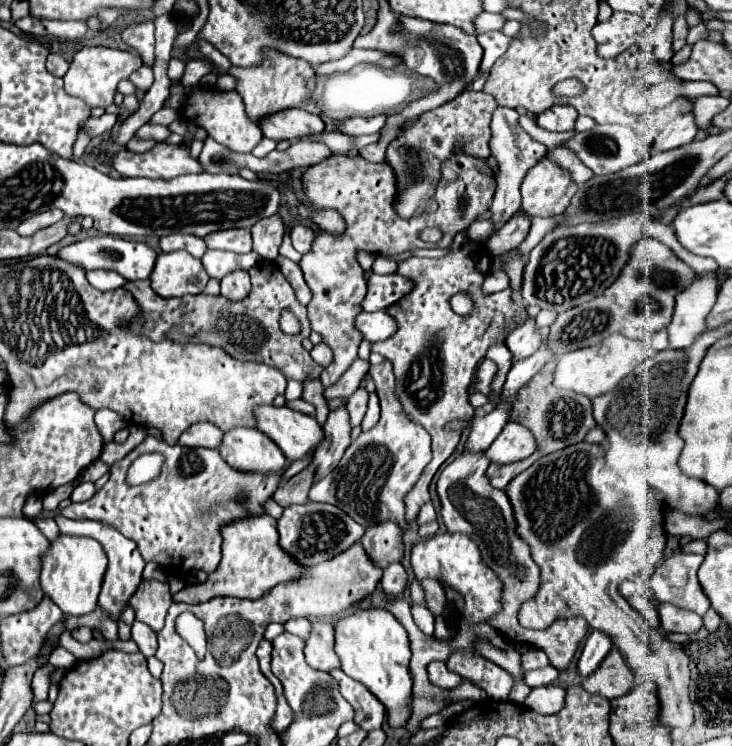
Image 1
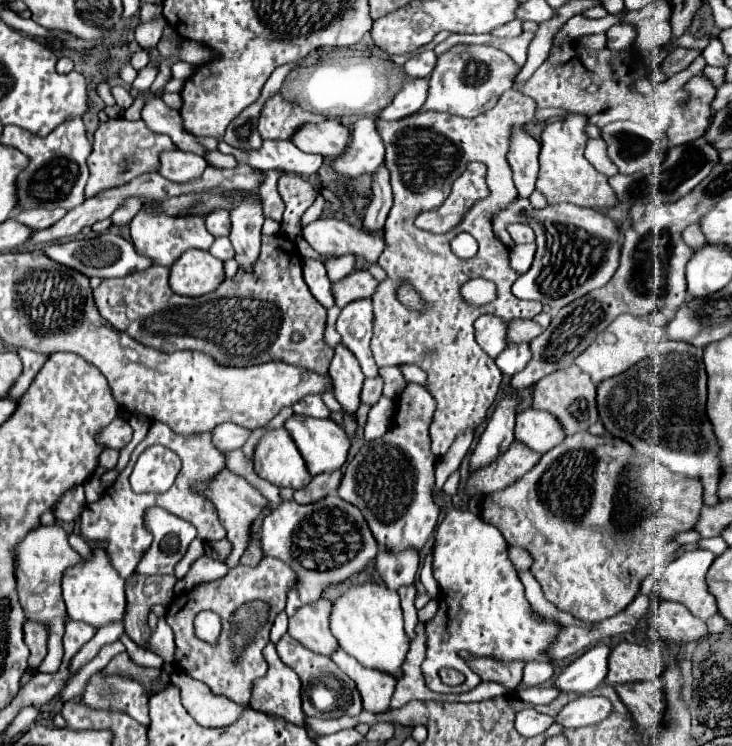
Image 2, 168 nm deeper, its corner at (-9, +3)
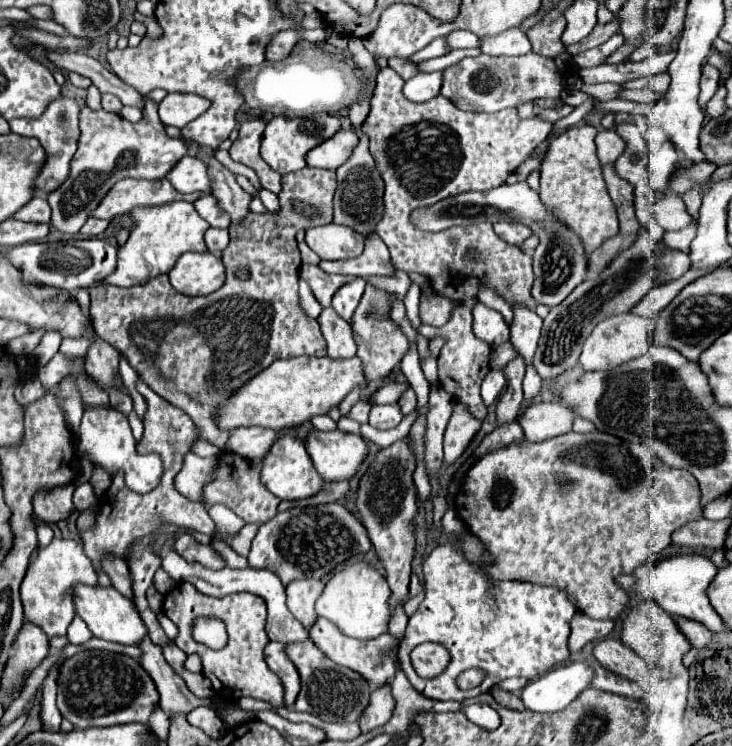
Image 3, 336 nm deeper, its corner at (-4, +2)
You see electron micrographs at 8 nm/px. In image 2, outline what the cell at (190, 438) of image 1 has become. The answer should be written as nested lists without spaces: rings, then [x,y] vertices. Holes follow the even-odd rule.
[[[220,424],[212,430],[212,440],[214,440],[214,446],[220,450],[220,452],[230,452],[230,450],[236,450],[236,448],[242,448],[244,442],[248,440],[250,436],[250,430],[248,428],[242,428],[238,424]]]

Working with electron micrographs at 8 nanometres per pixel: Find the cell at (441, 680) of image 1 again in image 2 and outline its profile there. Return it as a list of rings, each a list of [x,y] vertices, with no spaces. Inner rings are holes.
[[[434,488],[434,500],[444,508],[444,518],[436,528],[434,548],[434,578],[440,586],[440,596],[438,612],[426,622],[426,660],[422,662],[422,674],[426,686],[434,692],[470,692],[482,680],[458,656],[458,650],[498,662],[534,662],[546,658],[548,646],[556,640],[562,624],[534,612],[524,596],[524,586],[508,558],[508,544],[498,528],[486,524],[470,510],[454,508],[438,488]],[[440,668],[460,670],[466,682],[454,688],[442,684],[438,676]]]

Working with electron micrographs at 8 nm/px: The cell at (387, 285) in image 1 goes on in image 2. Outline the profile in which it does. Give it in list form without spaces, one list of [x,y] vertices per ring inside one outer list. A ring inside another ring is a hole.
[[[358,270],[358,272],[344,276],[338,282],[332,282],[332,294],[334,294],[336,306],[342,308],[352,300],[374,296],[376,286],[378,286],[378,282],[370,276],[368,270]]]

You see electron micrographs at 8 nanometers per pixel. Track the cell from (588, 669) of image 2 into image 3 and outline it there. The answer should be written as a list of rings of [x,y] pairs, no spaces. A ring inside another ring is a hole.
[[[571,661],[551,669],[523,689],[523,703],[537,713],[553,713],[565,709],[587,687],[591,687],[595,669],[589,661]]]

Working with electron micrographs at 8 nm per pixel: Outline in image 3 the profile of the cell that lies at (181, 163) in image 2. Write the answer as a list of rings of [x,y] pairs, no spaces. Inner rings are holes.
[[[185,155],[169,173],[167,179],[171,185],[181,191],[181,193],[193,193],[193,191],[203,191],[209,193],[209,177],[205,163],[197,161],[197,157]]]

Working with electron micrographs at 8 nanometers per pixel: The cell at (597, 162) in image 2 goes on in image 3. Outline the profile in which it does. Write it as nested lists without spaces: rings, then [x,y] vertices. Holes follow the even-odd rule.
[[[607,129],[607,131],[597,133],[595,145],[597,145],[597,157],[601,161],[601,167],[605,167],[605,165],[617,161],[625,143],[621,141],[621,137],[617,137],[617,133],[613,129]]]

